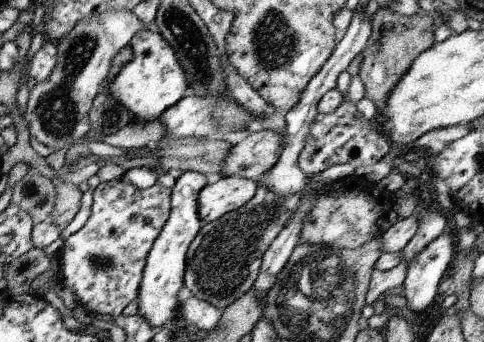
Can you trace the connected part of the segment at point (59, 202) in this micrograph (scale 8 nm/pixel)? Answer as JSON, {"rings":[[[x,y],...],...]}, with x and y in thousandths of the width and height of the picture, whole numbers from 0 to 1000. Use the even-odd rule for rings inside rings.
{"rings":[[[122,526],[116,535],[114,599],[101,640],[126,667],[143,658],[167,608],[169,576],[163,544]]]}

